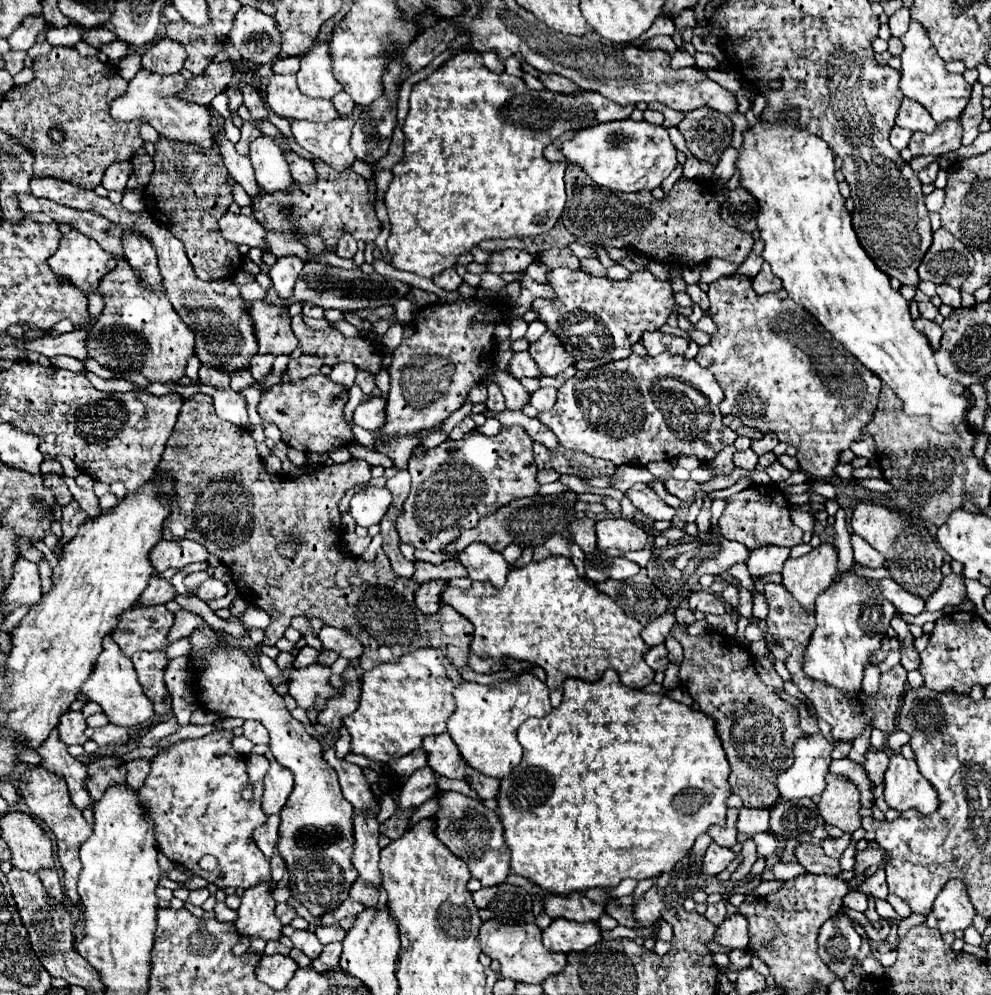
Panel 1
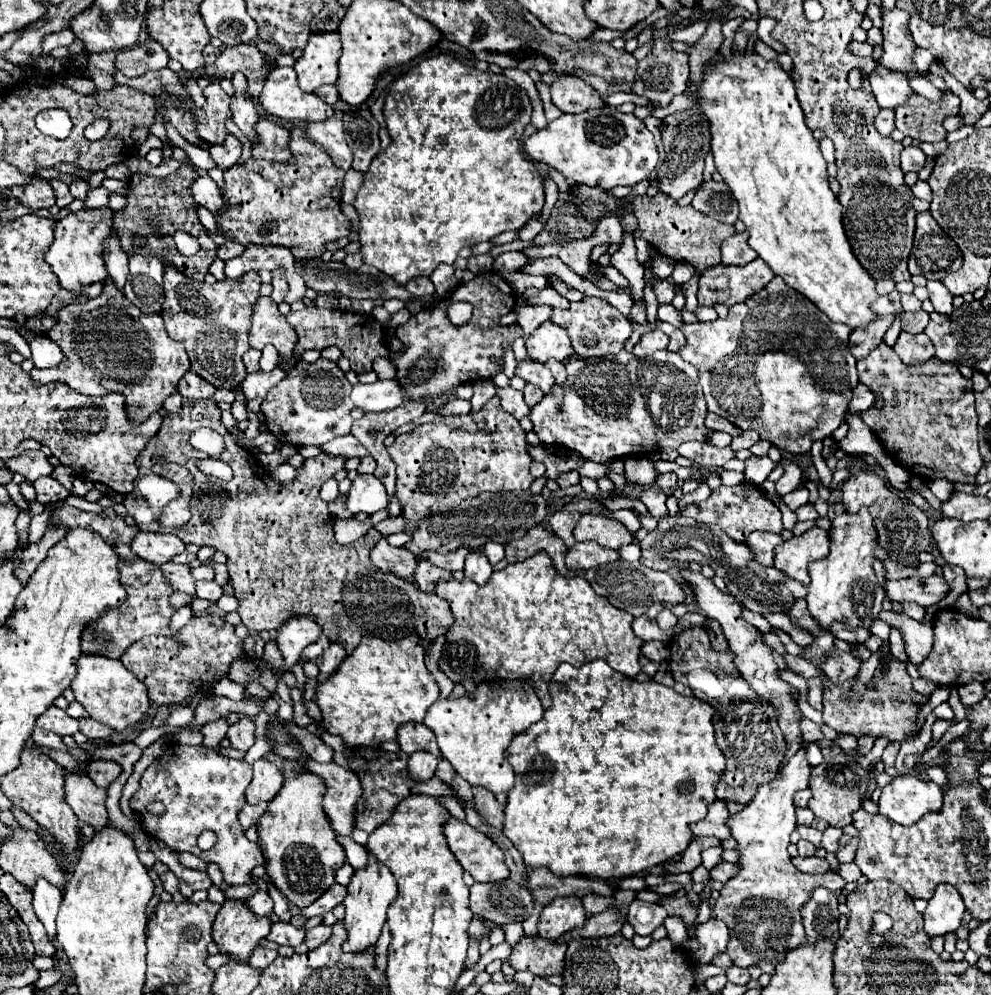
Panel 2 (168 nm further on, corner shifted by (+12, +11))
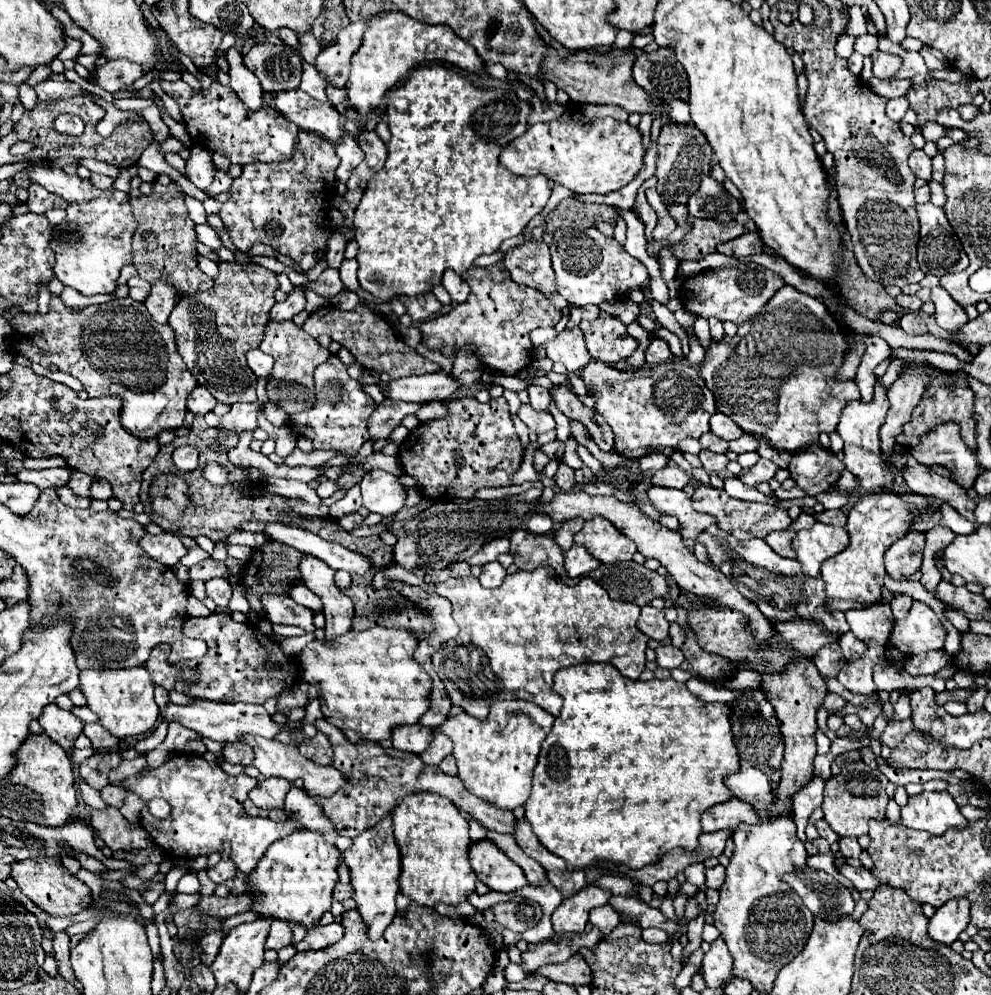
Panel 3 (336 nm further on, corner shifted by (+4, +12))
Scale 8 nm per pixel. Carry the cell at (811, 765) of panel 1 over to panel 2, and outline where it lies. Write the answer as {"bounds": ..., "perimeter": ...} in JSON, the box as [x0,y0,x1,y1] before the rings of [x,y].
{"bounds":[712,747,846,975],"perimeter":[[[802,747],[778,769],[772,781],[758,785],[756,797],[740,813],[728,819],[732,837],[738,841],[742,871],[724,885],[712,911],[716,919],[722,919],[730,927],[730,943],[726,951],[738,967],[746,969],[758,965],[764,973],[774,975],[776,965],[780,965],[792,949],[806,943],[800,909],[806,905],[812,889],[826,887],[830,891],[840,891],[846,885],[846,881],[832,871],[826,875],[808,875],[798,871],[790,863],[786,851],[790,845],[790,833],[796,829],[794,793],[808,787],[810,769],[806,747]]]}

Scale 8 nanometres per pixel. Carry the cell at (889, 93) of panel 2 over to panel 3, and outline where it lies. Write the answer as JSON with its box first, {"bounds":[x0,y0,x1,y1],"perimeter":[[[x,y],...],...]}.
{"bounds":[872,50,902,80],"perimeter":[[[876,50],[872,54],[872,72],[880,80],[892,78],[898,72],[900,66],[902,66],[902,58],[900,56],[886,54],[886,52],[880,52],[880,50]]]}

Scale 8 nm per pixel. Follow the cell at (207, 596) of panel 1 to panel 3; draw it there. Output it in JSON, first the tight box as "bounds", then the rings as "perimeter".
{"bounds":[206,578,232,610],"perimeter":[[[212,578],[206,582],[206,592],[216,602],[218,610],[222,610],[222,608],[226,608],[226,604],[232,596],[232,586],[230,586],[228,578]]]}

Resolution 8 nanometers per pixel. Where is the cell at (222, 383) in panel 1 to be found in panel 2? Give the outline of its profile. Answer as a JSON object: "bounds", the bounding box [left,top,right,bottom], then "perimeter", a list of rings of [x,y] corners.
{"bounds":[178,373,216,401],"perimeter":[[[186,373],[184,381],[180,381],[180,385],[178,385],[178,391],[188,401],[200,401],[200,399],[212,397],[216,387],[208,381],[204,381],[202,377],[196,377],[196,373]]]}

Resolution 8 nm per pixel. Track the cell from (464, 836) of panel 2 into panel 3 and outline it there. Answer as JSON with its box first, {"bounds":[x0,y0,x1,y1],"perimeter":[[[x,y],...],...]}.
{"bounds":[470,840,528,892],"perimeter":[[[488,840],[472,844],[470,864],[478,880],[496,892],[514,892],[522,886],[528,886],[524,872]]]}

